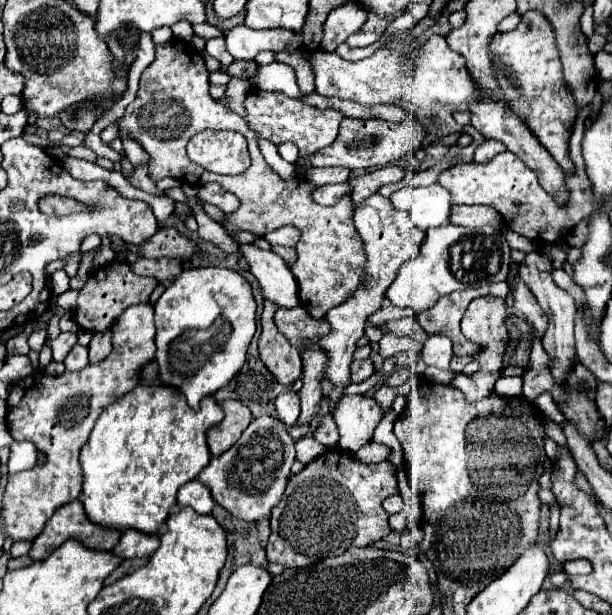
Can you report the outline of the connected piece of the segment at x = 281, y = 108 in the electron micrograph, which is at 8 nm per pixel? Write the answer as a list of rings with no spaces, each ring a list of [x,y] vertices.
[[[250,90],[246,100],[244,100],[244,108],[248,112],[248,126],[254,128],[254,132],[262,138],[272,140],[274,144],[282,144],[282,142],[294,142],[300,150],[298,160],[304,160],[306,156],[312,156],[314,152],[318,152],[320,148],[328,146],[330,142],[334,142],[336,134],[338,134],[338,124],[344,118],[342,112],[338,110],[318,110],[314,106],[306,106],[304,102],[290,98],[282,92],[264,92],[264,90]]]

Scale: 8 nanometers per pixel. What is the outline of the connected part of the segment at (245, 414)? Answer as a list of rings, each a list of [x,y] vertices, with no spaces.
[[[224,400],[220,406],[224,410],[224,420],[222,424],[214,426],[208,432],[208,448],[212,456],[226,452],[240,438],[240,434],[246,430],[246,426],[252,420],[250,408],[238,400]]]

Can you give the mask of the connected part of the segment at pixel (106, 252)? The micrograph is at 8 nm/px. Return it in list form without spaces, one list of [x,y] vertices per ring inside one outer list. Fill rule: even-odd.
[[[108,235],[102,237],[100,254],[95,258],[93,262],[93,270],[108,266],[115,259],[116,253],[110,249],[111,239]]]

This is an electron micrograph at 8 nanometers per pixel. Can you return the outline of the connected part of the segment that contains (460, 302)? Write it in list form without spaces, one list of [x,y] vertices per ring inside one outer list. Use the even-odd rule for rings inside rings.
[[[496,282],[492,286],[482,286],[476,290],[462,290],[462,292],[454,292],[448,296],[442,296],[434,308],[420,312],[418,320],[422,324],[422,328],[426,330],[426,334],[444,334],[452,340],[454,344],[454,354],[456,356],[468,356],[468,354],[478,354],[482,350],[482,346],[470,342],[468,338],[464,338],[464,334],[460,332],[460,320],[468,308],[468,304],[478,298],[478,296],[500,296],[506,298],[508,294],[508,284],[506,282]]]

